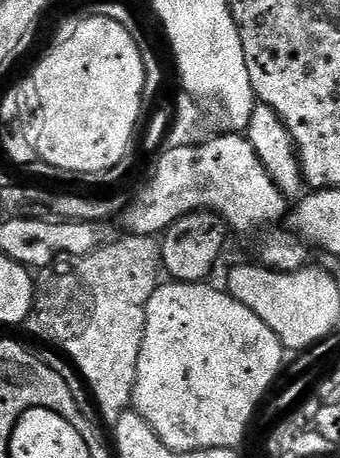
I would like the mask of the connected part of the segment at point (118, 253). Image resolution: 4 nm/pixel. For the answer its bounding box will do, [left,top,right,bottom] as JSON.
[25,236,161,427]

